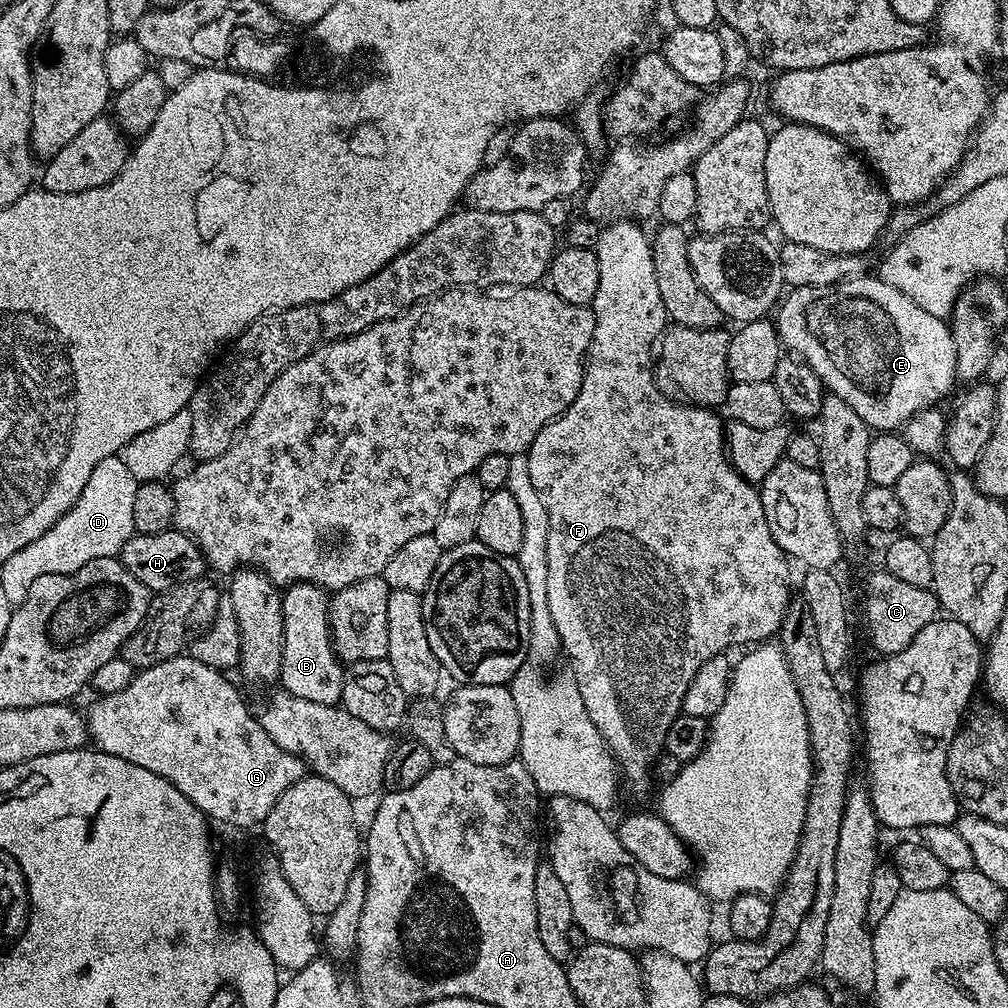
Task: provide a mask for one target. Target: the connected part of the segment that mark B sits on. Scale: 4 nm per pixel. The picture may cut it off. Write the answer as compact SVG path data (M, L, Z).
M289 584L282 592L282 666L279 687L306 698L306 702L339 705L342 701L345 665L332 648L332 631L328 625L330 596L317 584Z

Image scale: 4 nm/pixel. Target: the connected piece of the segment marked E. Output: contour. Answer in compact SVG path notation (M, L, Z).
M865 274L863 276L859 276L858 278L854 278L853 280L844 280L841 282L841 284L835 284L834 285L834 318L842 318L842 340L838 340L838 338L834 338L834 340L828 340L828 350L824 350L814 338L810 338L808 336L808 332L806 332L806 336L804 336L804 328L806 328L806 320L808 320L808 302L806 302L806 298L808 296L814 296L814 288L792 288L791 291L787 293L779 301L778 309L776 312L776 315L778 316L774 318L774 323L776 326L776 329L780 332L780 339L782 341L783 347L785 349L791 350L793 353L797 353L801 359L806 361L810 367L813 368L814 373L817 374L818 378L821 380L822 384L826 386L827 391L831 393L833 396L837 396L838 398L842 398L842 402L846 402L849 406L852 407L852 409L857 412L858 418L862 418L862 422L866 422L868 424L869 429L872 430L896 430L899 429L903 424L910 419L912 416L917 416L919 412L925 412L928 408L935 408L937 405L939 405L941 402L939 400L944 400L947 398L948 395L952 392L952 387L955 386L955 384L958 384L958 377L956 374L956 347L954 346L954 338L952 337L952 330L951 327L945 321L939 320L938 318L934 318L934 314L926 314L926 310L922 310L922 306L918 306L916 303L913 302L910 298L906 298L906 294L902 294L902 290L894 290L894 286L890 286L888 283L886 283L885 280L881 280L879 275L876 274Z

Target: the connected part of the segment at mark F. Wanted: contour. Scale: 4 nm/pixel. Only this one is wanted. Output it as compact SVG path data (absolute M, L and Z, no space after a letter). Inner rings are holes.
M616 218L601 227L594 249L598 258L598 290L590 305L596 325L584 366L584 381L571 406L541 430L538 438L534 438L528 447L526 455L530 462L530 478L534 482L534 490L538 490L542 506L546 506L546 518L550 518L550 534L546 538L546 562L550 562L546 602L550 602L550 618L554 618L554 630L558 630L560 647L563 655L568 655L572 663L571 675L581 691L586 712L615 756L623 779L628 779L636 788L644 788L648 784L648 771L651 768L653 771L665 751L664 739L670 726L682 715L686 690L690 690L690 682L694 682L694 674L698 674L702 662L710 662L710 658L717 654L727 653L731 644L755 646L771 641L779 633L790 603L790 560L770 532L757 485L751 480L745 480L728 458L725 425L722 420L720 424L717 413L698 404L677 402L656 384L654 349L670 321L662 302L662 294L658 290L658 282L654 278L649 233L644 233L636 224L639 223L632 218Z

